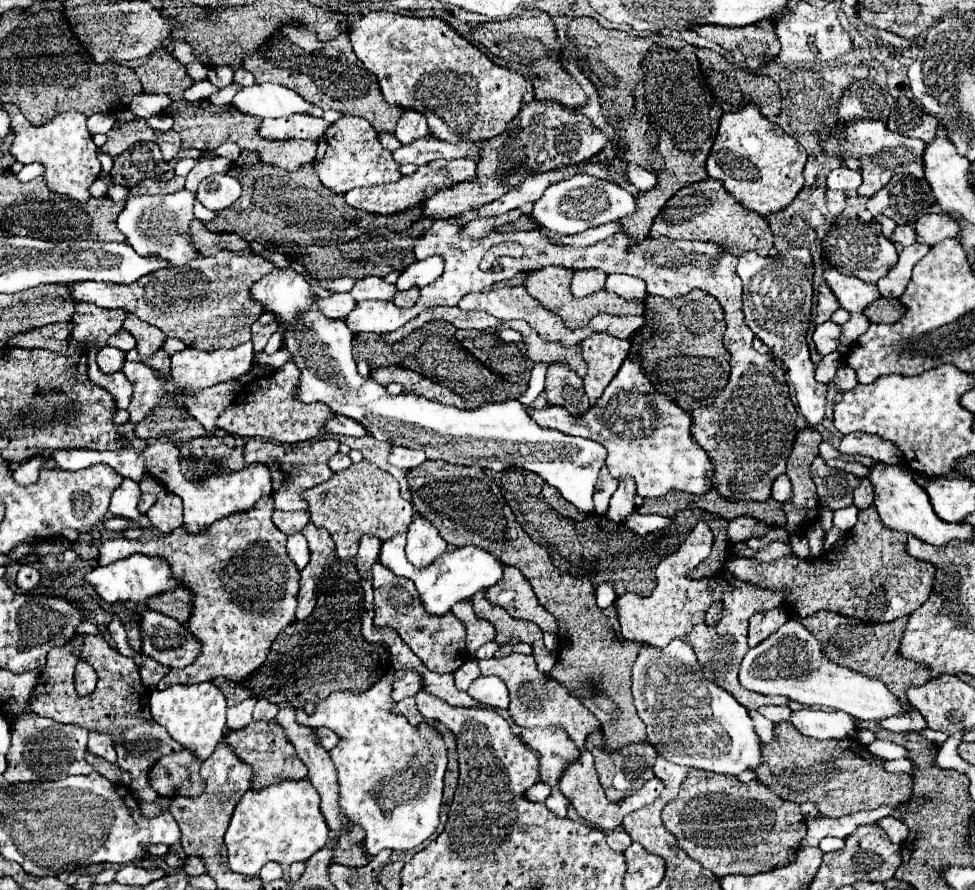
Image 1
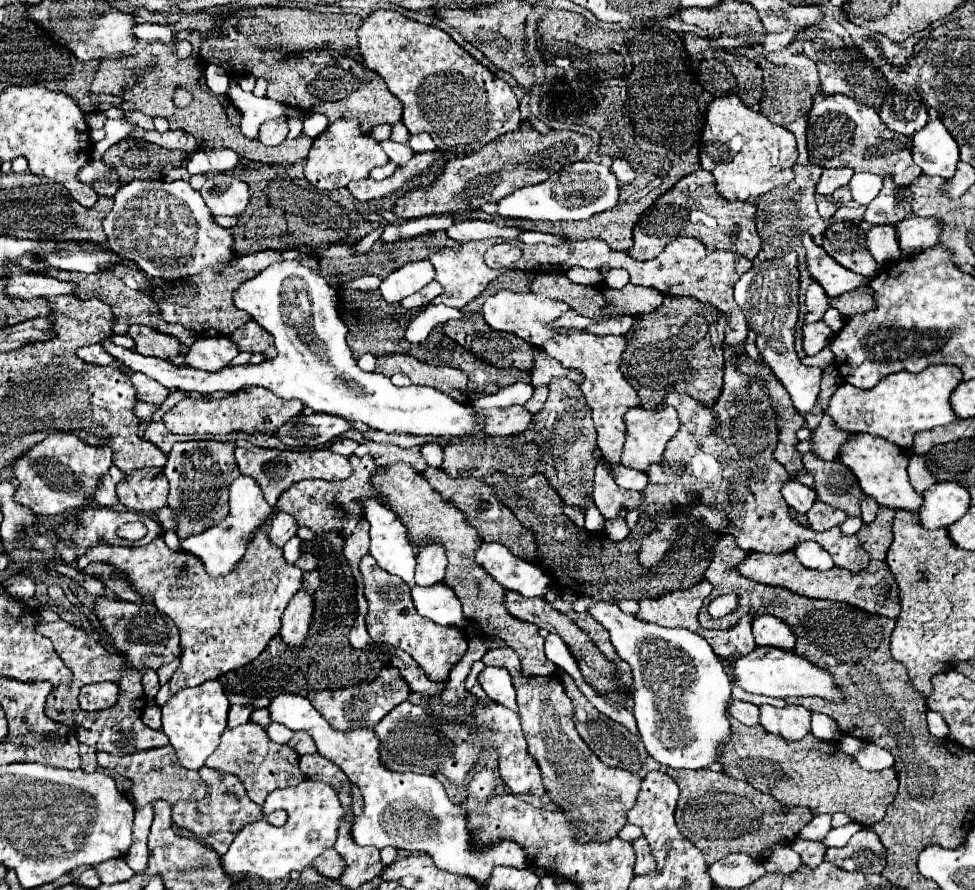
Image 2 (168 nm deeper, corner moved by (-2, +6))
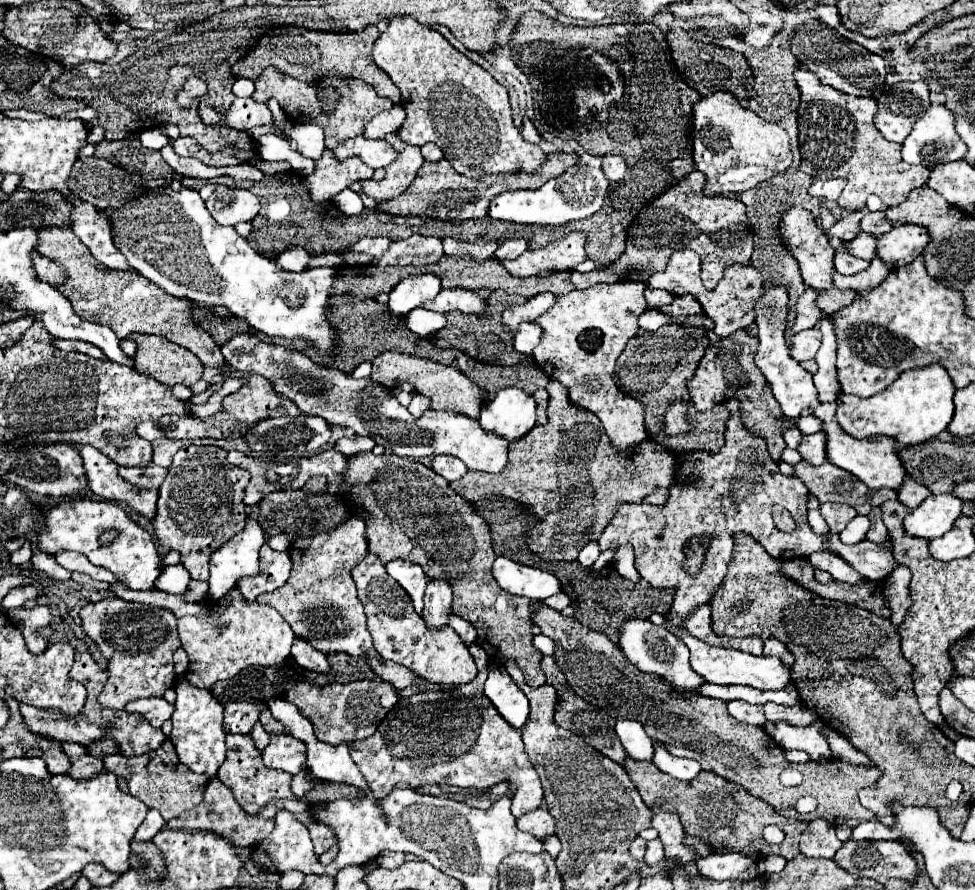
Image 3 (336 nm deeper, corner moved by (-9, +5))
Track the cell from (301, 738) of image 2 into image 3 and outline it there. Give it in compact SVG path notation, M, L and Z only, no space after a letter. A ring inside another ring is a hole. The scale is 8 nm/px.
M270 734L270 744L262 756L268 768L278 768L290 774L306 772L306 744L290 734Z

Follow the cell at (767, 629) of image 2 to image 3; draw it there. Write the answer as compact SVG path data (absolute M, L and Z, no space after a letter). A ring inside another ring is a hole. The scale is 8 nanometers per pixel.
M766 638L766 640L764 640L764 654L768 654L768 656L778 656L778 658L782 658L788 666L794 664L794 656L790 654L790 650L786 650L786 644L778 642L776 638Z

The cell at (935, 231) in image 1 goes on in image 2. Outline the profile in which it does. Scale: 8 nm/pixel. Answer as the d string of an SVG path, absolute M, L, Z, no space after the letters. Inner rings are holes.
M911 215L905 221L899 221L895 225L895 235L897 235L899 247L901 247L901 251L905 251L909 255L935 247L939 233L941 233L939 221L915 217L915 215Z

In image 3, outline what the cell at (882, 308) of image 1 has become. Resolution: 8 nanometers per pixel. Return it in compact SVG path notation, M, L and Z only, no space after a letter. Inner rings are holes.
M830 288L830 290L822 290L822 292L818 292L818 300L816 300L816 304L818 304L818 308L820 308L826 316L830 316L830 314L838 312L840 308L844 308L846 304L854 302L856 296L858 296L856 290Z

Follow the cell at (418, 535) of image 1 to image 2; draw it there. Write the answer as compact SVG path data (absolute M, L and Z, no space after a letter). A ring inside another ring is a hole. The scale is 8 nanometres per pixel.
M427 543L417 551L417 569L415 569L415 583L421 587L429 587L441 583L445 577L447 557L441 545Z

